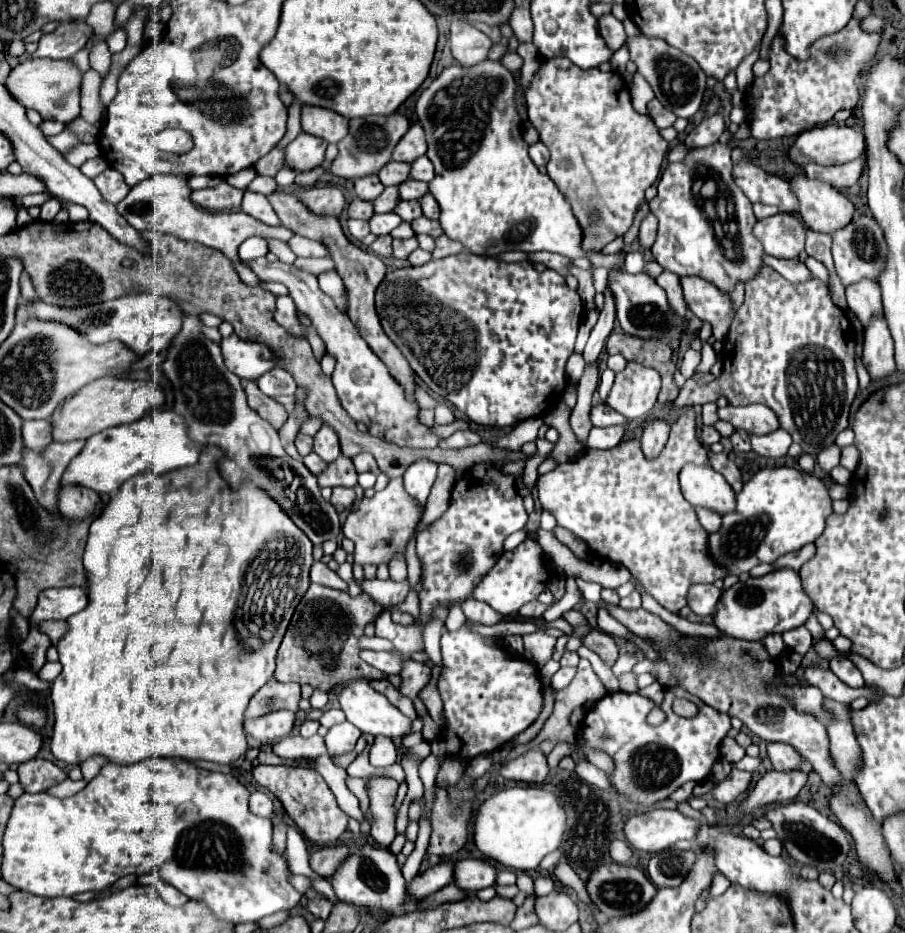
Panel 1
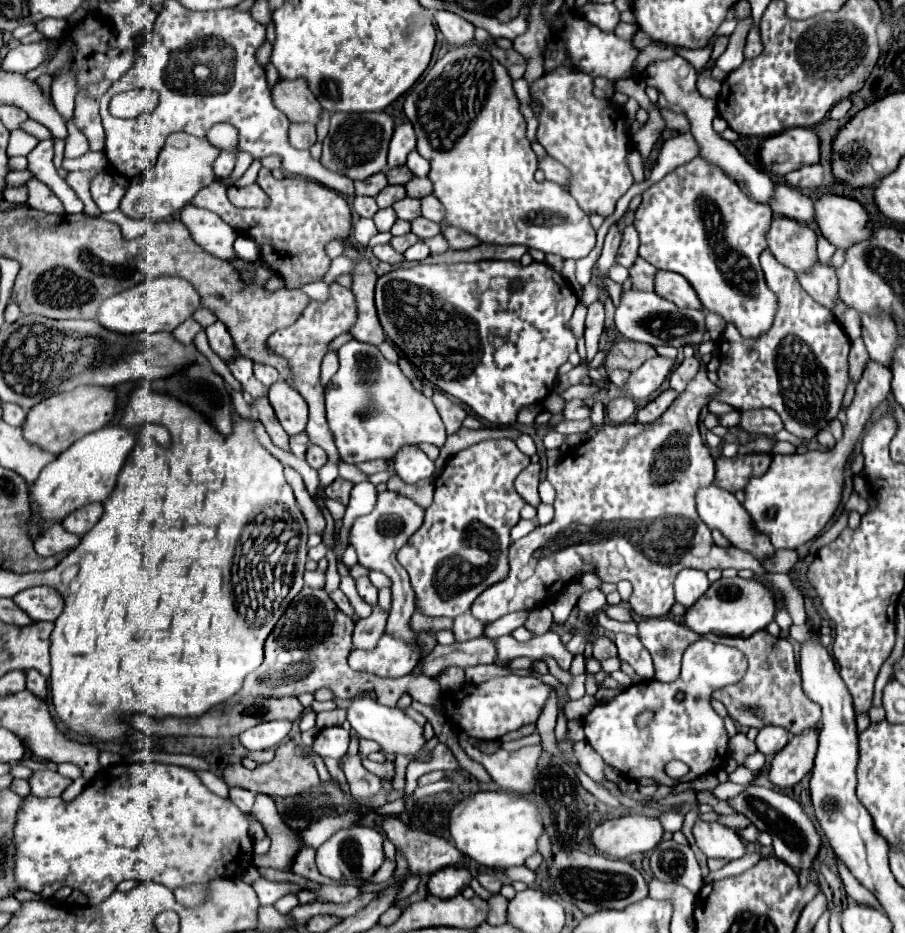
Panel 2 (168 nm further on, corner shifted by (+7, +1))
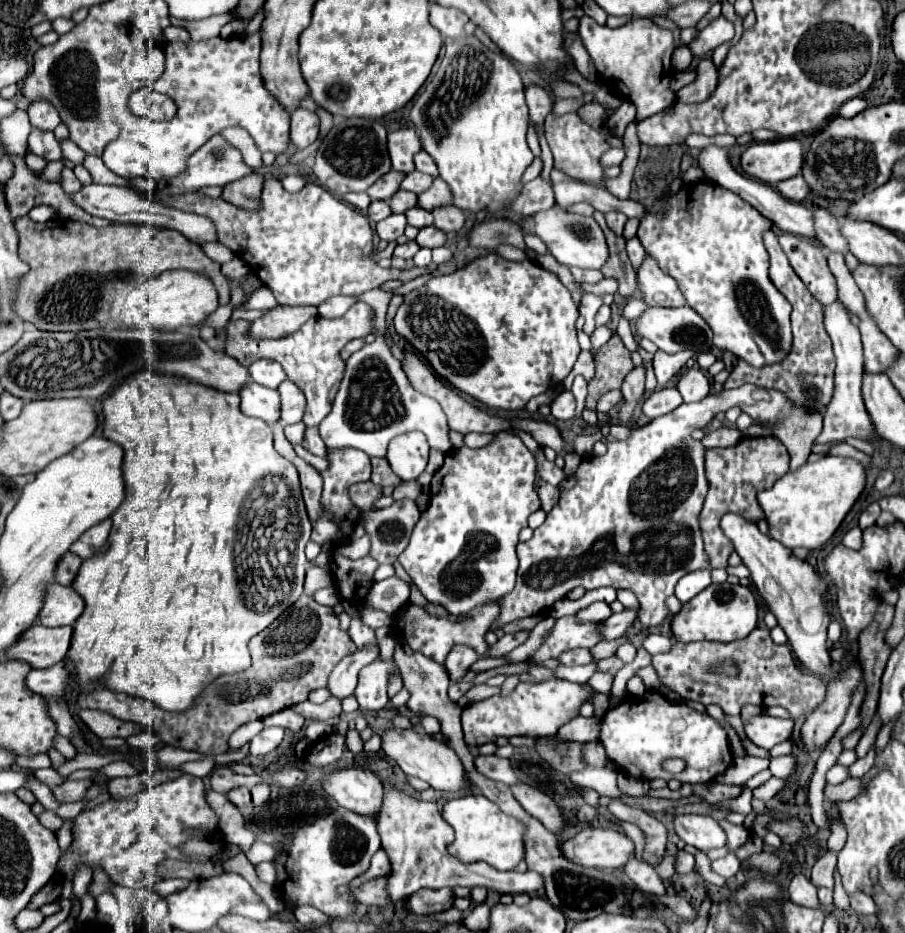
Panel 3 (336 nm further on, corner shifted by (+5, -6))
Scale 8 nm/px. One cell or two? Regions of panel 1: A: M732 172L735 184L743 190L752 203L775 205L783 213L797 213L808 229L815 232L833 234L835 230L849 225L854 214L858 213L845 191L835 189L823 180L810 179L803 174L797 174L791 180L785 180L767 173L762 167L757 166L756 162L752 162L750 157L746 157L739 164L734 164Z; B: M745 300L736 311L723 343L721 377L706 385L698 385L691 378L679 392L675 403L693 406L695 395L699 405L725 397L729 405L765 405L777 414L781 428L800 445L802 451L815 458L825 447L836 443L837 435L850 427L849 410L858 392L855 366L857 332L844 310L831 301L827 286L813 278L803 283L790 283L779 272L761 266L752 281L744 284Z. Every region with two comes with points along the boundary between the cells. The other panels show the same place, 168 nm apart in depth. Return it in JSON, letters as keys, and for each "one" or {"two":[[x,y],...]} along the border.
{"A":{"two":[[790,180],[791,191],[798,201],[797,212]]},"B":"one"}

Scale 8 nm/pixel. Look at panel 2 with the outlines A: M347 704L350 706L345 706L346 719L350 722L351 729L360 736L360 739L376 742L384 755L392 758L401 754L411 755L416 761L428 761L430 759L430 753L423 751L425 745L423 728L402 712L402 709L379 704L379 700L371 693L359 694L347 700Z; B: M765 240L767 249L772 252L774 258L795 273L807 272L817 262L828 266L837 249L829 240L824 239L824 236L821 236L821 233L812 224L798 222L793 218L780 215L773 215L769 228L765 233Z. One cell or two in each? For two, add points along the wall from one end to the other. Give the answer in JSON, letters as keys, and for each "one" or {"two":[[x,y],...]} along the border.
{"A":"one","B":{"two":[[818,232],[815,243],[816,259],[818,261]]}}

